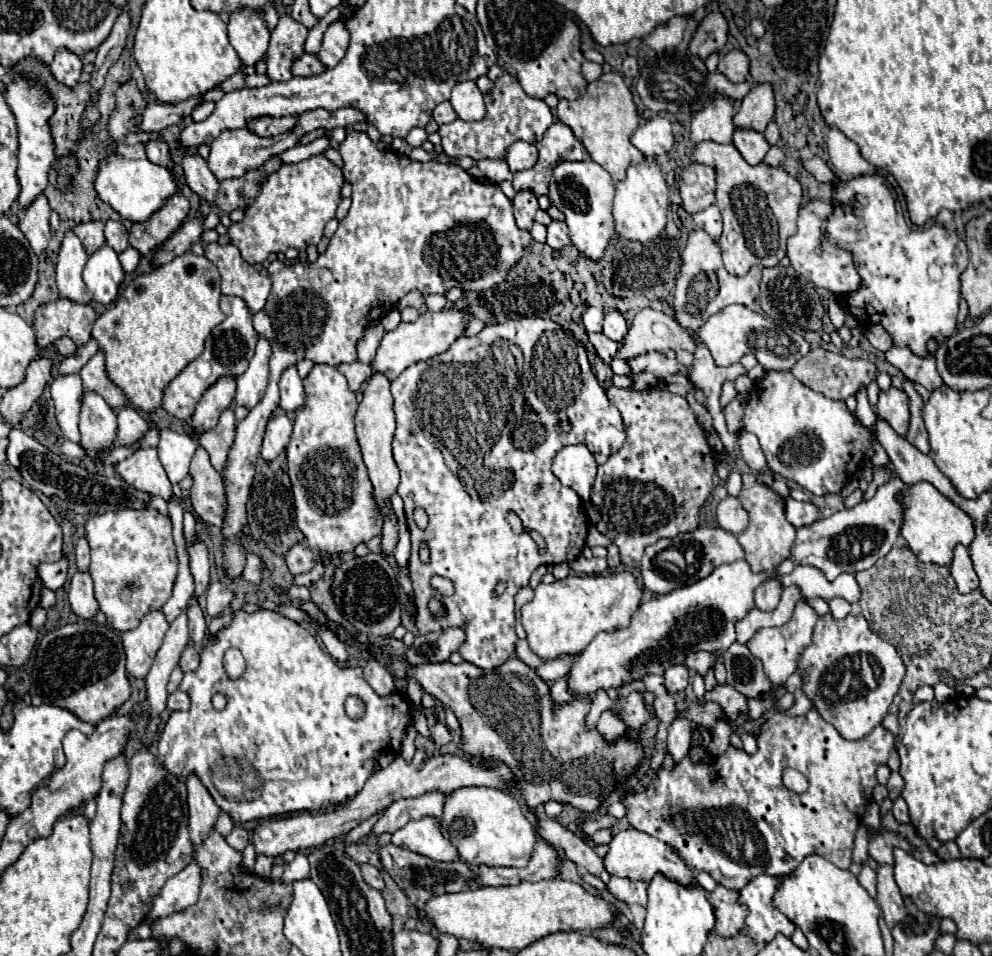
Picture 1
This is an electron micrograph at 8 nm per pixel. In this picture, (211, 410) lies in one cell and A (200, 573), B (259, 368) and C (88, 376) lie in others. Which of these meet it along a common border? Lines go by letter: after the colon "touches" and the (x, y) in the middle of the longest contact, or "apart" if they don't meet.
A: apart
B: touches (235, 391)
C: apart

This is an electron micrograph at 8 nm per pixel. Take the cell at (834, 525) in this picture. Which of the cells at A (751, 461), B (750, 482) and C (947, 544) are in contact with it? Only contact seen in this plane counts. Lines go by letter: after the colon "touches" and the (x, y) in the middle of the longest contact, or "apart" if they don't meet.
A: apart
B: touches (792, 543)
C: touches (902, 518)

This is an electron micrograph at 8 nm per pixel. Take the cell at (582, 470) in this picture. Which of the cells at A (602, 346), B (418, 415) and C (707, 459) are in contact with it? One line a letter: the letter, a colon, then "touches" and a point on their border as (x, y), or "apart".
A: apart
B: touches (559, 479)
C: touches (593, 483)

